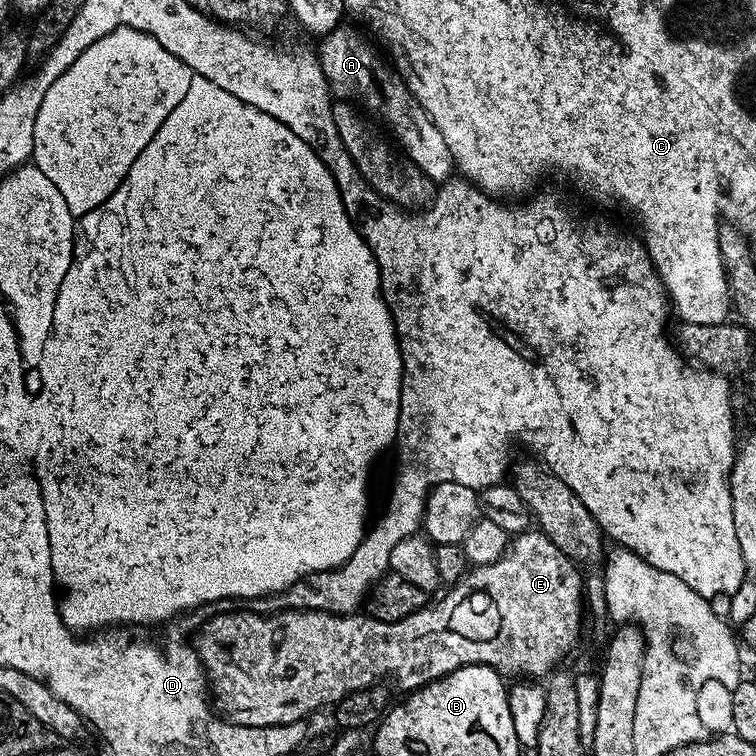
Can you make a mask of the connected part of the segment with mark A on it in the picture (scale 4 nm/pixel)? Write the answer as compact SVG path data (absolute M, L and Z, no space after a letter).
M341 26L328 32L320 41L318 55L328 87L345 101L359 102L365 109L373 108L396 135L395 143L401 144L403 155L414 161L435 182L443 182L453 175L454 165L450 146L442 139L438 126L414 98L407 83L395 76L393 65L376 53L376 48L356 28Z

